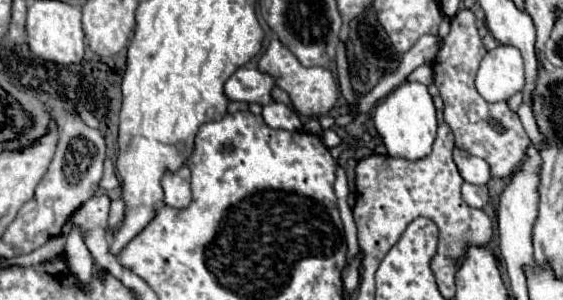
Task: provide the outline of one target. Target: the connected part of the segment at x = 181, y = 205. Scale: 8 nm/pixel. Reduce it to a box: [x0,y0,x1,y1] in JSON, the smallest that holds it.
[161,167,191,209]

